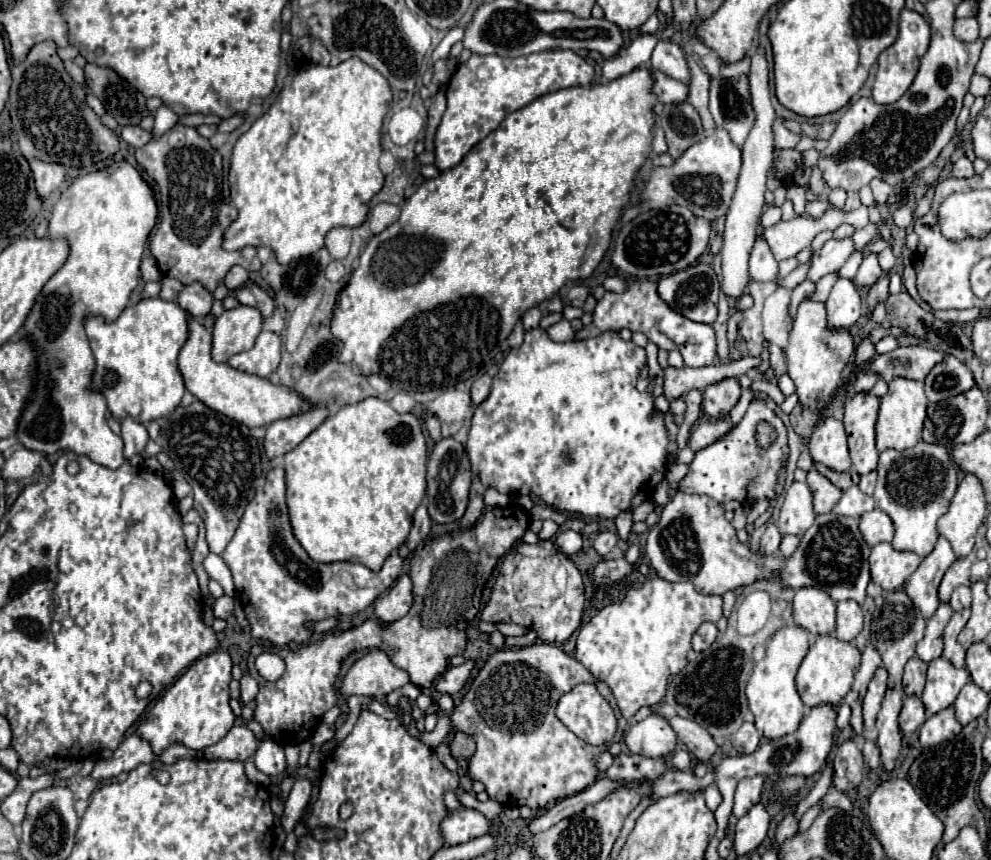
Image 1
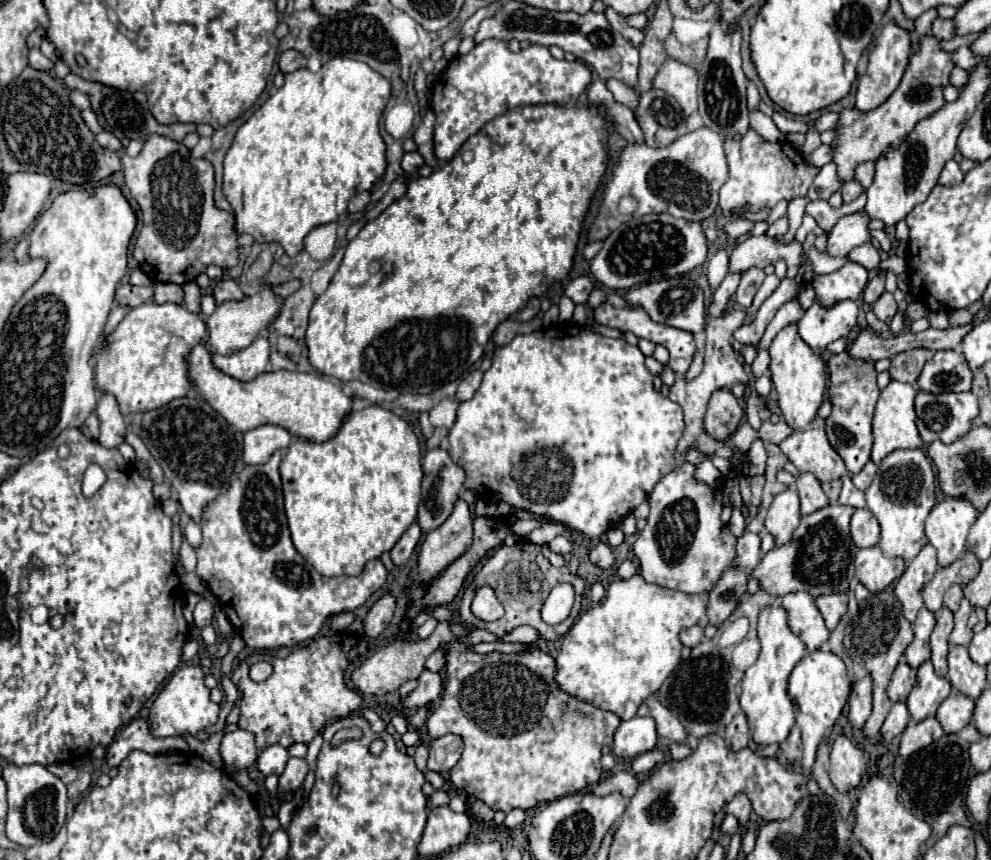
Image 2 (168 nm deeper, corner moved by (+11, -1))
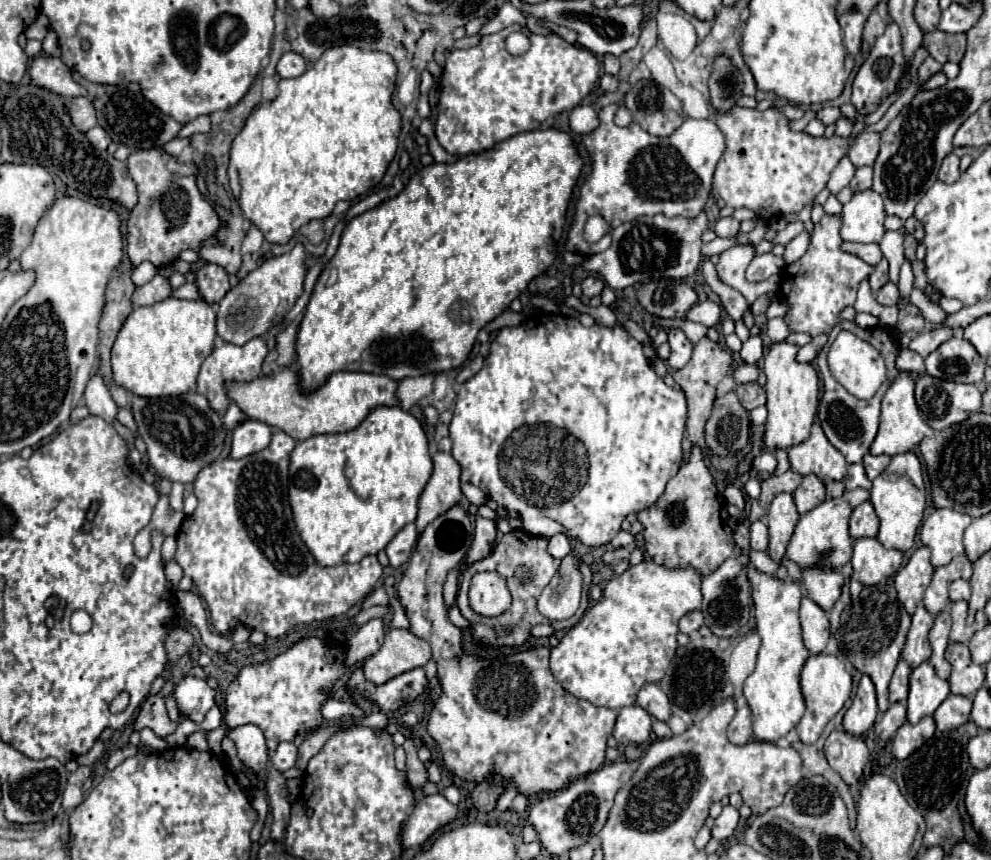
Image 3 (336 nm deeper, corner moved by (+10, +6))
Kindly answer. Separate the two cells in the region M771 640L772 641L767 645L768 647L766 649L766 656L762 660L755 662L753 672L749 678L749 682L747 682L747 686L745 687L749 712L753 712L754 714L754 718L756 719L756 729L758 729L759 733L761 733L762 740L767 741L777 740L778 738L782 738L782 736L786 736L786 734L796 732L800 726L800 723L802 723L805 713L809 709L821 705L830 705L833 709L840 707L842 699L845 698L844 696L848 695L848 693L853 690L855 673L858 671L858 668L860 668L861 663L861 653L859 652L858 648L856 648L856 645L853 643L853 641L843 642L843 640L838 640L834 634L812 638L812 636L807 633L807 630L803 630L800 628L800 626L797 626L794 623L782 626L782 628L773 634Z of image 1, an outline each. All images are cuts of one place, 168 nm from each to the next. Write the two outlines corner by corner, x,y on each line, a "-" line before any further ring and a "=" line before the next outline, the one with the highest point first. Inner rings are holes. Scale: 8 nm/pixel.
790,623
777,630
771,640
767,645
766,656
762,660
755,662
753,672
745,687
749,712
753,712
754,714
756,729
761,733
762,740
767,741
777,740
778,738
782,738
782,736
786,736
786,734
796,732
800,723
802,723
805,713
808,711
802,699
800,699
795,679
800,663
804,661
806,654
808,654
813,638
807,633
807,630
803,630
794,623
=
818,636
813,638
804,661
796,673
796,689
807,709
821,705
830,705
833,709
840,707
842,699
853,690
855,673
860,668
861,653
851,642
838,640
836,636

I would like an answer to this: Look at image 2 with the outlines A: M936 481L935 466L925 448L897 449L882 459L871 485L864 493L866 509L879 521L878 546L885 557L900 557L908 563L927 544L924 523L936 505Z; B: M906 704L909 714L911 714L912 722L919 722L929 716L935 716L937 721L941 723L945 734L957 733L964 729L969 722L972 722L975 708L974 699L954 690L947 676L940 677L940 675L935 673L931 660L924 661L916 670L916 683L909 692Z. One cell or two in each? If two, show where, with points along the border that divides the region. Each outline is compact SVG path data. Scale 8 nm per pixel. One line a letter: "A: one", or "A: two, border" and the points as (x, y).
A: one
B: two, border (953, 689), (937, 707), (934, 715)

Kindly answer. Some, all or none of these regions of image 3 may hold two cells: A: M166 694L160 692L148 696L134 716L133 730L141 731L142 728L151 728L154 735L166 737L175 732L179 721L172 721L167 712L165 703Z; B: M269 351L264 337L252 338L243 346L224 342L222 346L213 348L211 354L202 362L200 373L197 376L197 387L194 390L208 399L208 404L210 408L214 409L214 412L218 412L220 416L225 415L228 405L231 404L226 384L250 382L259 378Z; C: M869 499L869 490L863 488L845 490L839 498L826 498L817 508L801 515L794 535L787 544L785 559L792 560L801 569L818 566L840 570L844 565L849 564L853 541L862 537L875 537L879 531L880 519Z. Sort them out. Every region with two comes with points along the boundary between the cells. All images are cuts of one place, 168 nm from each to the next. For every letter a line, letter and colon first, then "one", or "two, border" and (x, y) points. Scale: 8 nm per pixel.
A: one
B: one
C: two, border (868, 501), (862, 501), (849, 515), (848, 533), (853, 540)

